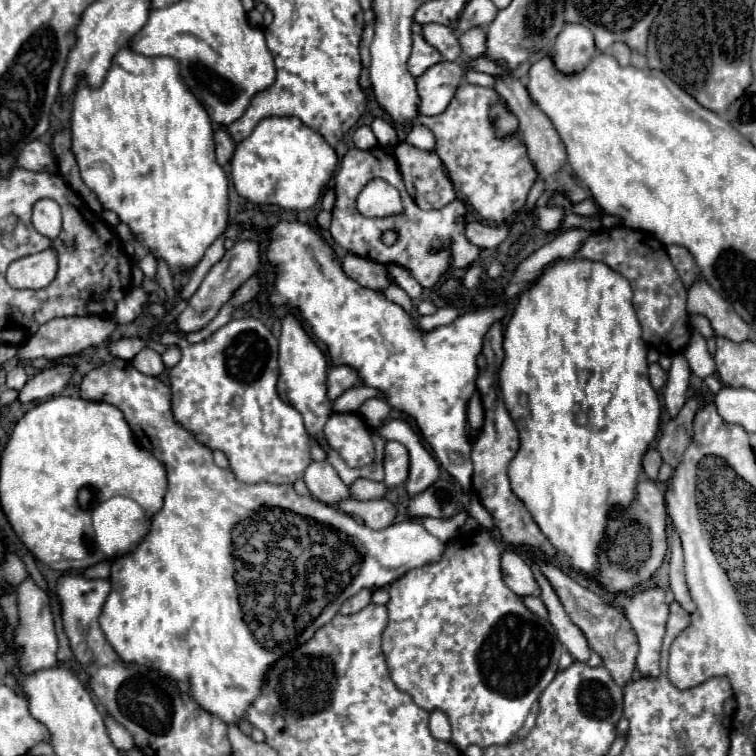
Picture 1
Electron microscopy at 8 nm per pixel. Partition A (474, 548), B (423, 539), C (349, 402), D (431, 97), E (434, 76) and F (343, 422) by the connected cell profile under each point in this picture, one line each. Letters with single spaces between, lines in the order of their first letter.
A
B
C
D E
F

